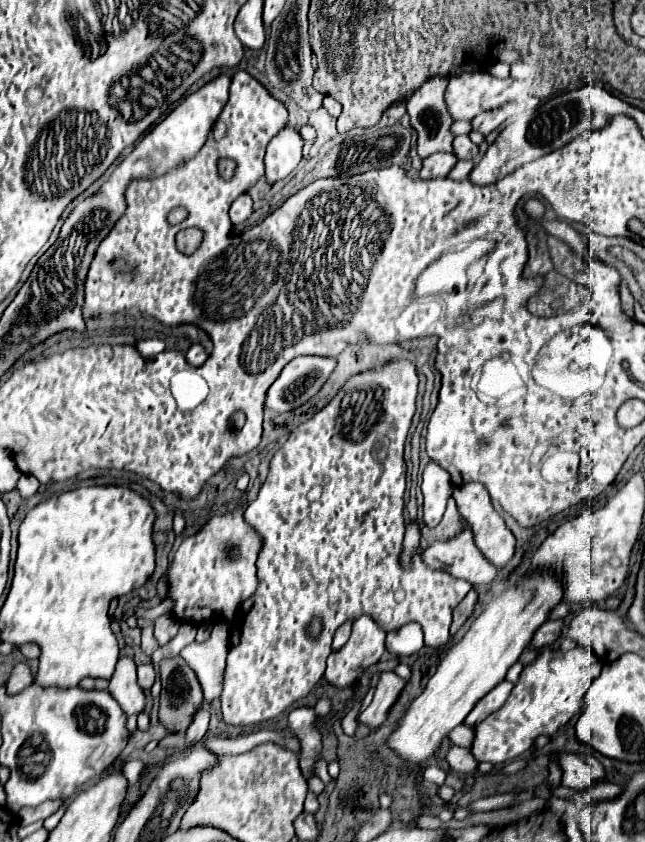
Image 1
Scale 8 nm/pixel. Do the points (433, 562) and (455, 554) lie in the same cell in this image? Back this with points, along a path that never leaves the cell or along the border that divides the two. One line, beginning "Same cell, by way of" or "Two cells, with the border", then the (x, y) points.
Same cell, by way of (429, 555)

